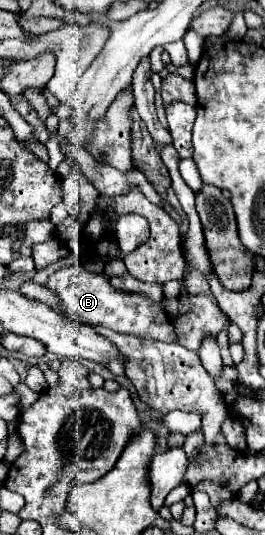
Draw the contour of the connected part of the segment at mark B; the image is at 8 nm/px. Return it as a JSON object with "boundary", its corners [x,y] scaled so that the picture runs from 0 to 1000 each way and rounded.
{"boundary":[[[272,495],[211,507],[174,529],[181,540],[211,544],[242,570],[242,589],[279,604],[377,604],[453,622],[506,622],[528,630],[574,630],[619,641],[679,641],[725,656],[747,656],[755,637],[777,622],[823,626],[853,589],[830,581],[815,563],[777,555],[664,555],[611,559],[604,566],[558,563],[543,551],[491,551],[415,536],[392,514],[332,510],[309,495]]]}

